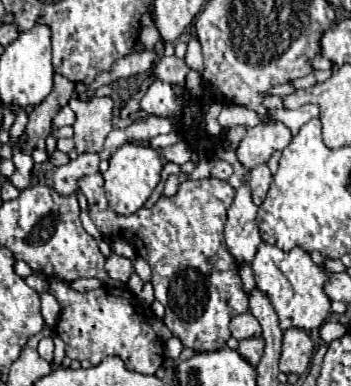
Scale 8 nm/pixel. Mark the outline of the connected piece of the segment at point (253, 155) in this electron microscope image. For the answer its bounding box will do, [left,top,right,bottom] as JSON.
[236,121,292,169]

